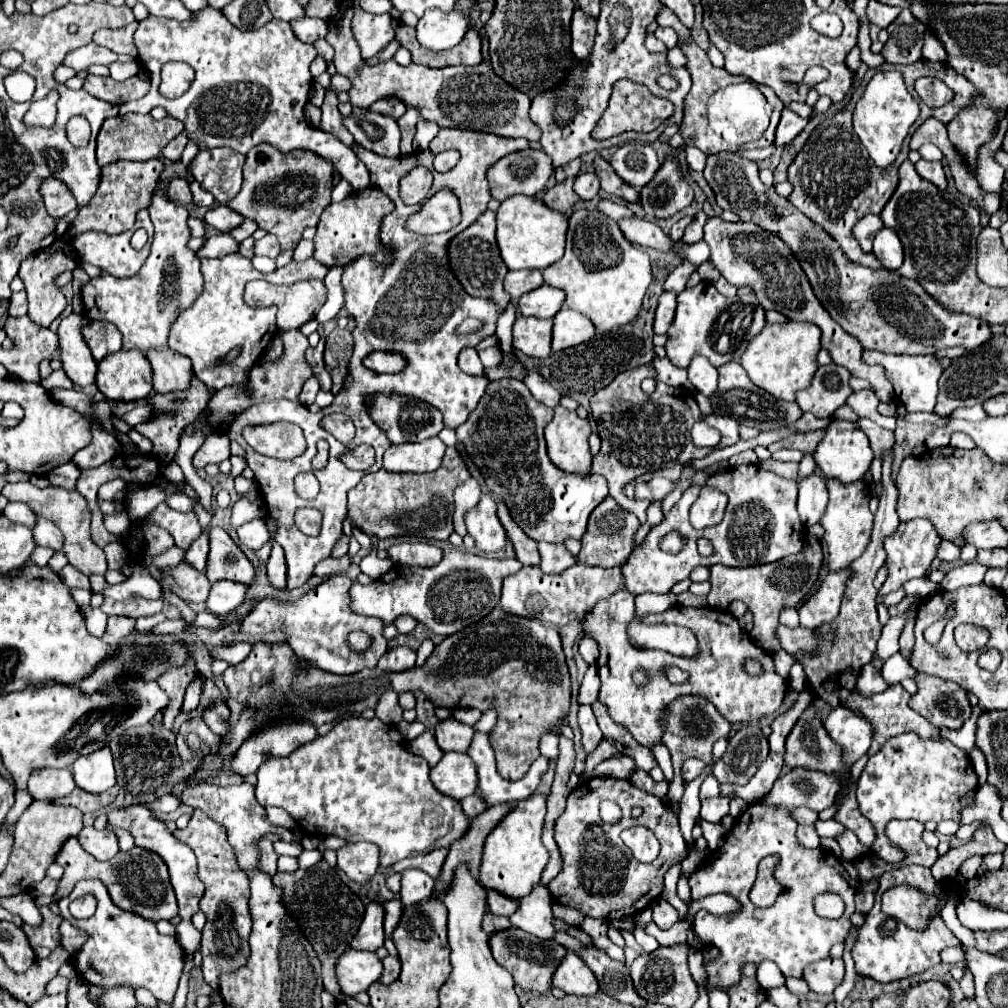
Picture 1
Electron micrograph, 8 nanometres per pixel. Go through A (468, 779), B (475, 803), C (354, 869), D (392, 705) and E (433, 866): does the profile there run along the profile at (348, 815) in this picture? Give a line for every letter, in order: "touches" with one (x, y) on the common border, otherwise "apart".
A: touches (439, 790)
B: touches (464, 811)
C: touches (374, 844)
D: touches (385, 723)
E: touches (430, 851)

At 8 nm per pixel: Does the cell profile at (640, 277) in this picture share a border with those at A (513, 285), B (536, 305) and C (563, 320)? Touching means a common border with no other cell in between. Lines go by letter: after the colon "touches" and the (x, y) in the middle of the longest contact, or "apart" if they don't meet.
A: touches (542, 276)
B: touches (558, 288)
C: touches (584, 316)

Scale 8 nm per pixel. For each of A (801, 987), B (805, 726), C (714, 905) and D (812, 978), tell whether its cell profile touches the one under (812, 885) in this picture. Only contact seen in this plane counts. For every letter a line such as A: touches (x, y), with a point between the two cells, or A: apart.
A: touches (794, 977)
B: touches (814, 769)
C: touches (717, 914)
D: touches (813, 962)

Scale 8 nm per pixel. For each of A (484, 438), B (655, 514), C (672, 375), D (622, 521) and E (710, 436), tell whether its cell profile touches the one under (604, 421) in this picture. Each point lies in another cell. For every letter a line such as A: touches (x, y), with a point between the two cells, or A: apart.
A: touches (604, 478)
B: touches (645, 513)
C: touches (670, 385)
D: touches (625, 509)
E: touches (708, 426)

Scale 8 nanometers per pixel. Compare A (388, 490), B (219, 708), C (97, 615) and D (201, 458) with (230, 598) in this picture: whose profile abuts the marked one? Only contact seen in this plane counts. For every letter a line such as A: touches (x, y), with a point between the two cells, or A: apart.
A: apart
B: apart
C: apart
D: apart

